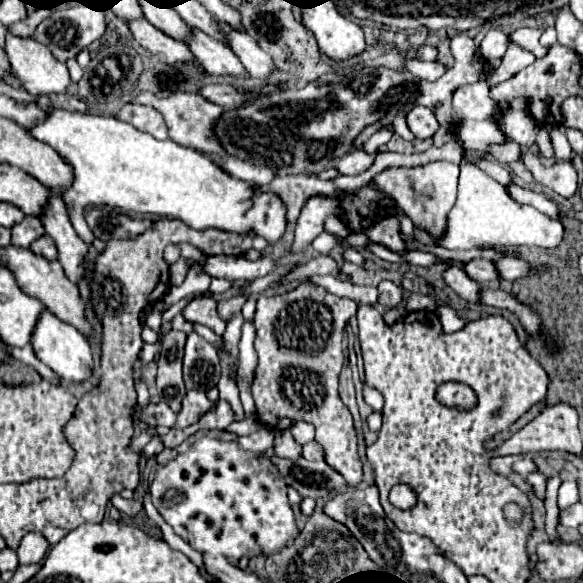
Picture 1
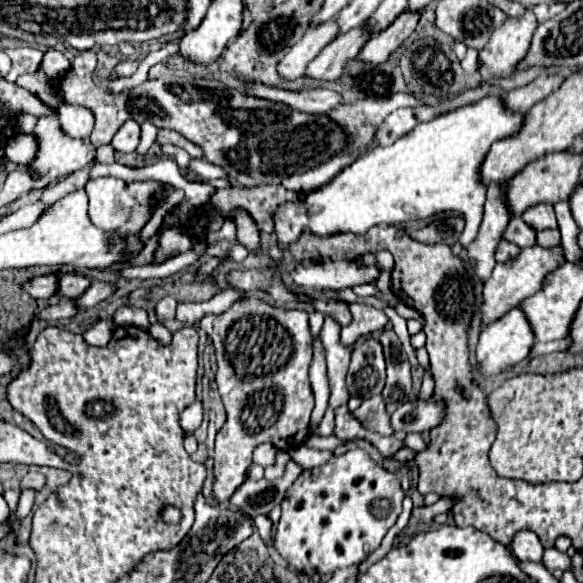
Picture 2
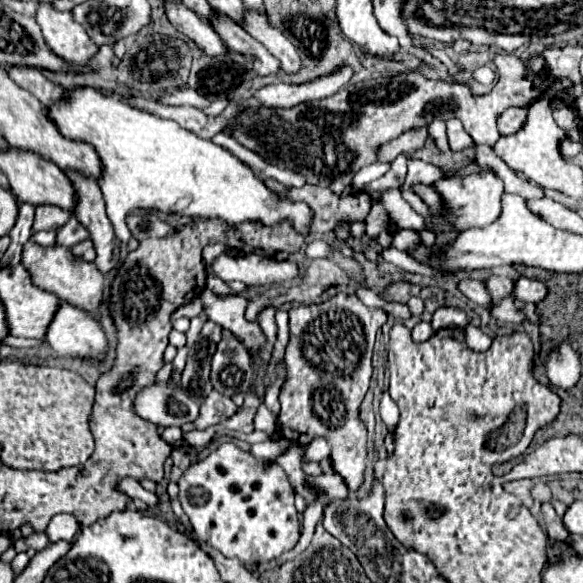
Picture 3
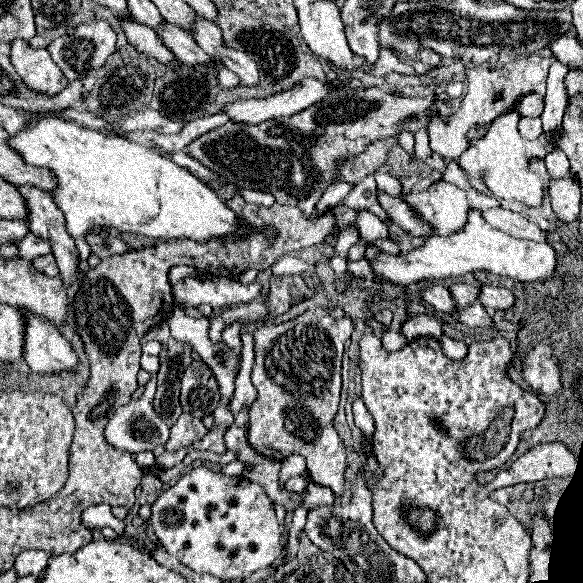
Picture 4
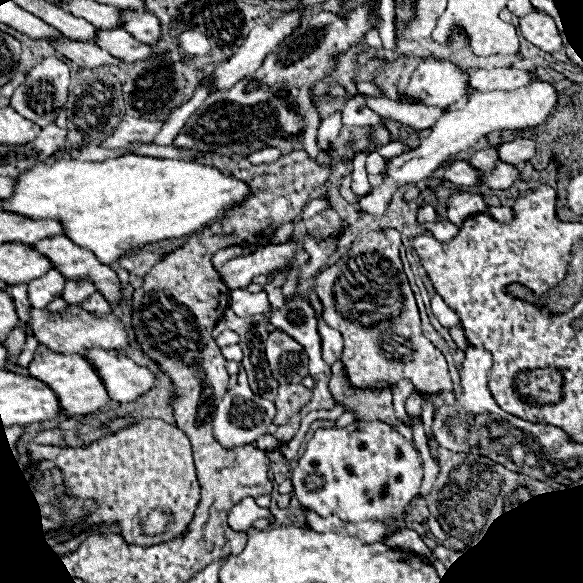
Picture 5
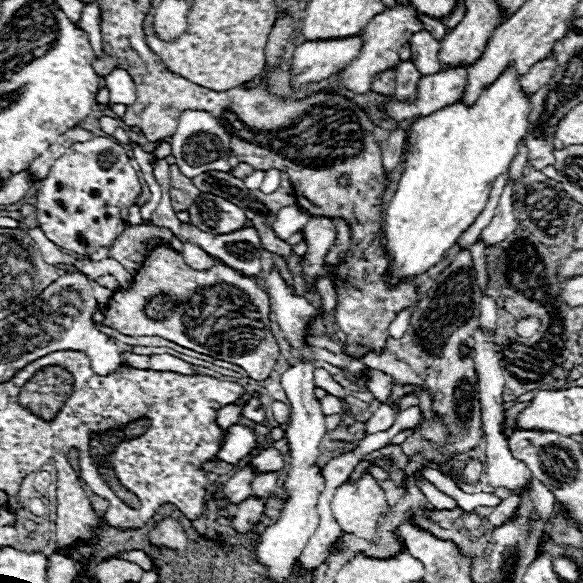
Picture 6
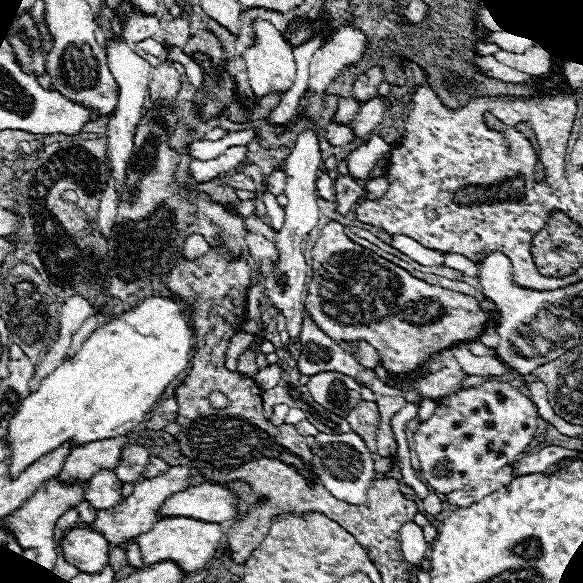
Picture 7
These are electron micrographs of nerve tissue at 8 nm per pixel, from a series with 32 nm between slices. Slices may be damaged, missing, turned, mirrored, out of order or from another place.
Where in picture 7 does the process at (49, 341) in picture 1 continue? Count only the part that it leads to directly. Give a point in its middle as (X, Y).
(213, 502)

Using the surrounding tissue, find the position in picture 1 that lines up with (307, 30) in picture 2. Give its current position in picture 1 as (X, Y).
(235, 23)

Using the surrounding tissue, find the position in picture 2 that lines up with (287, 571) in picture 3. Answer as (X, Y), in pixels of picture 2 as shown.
(288, 580)

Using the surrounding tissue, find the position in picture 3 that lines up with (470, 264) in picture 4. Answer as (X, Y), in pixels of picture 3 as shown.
(505, 254)

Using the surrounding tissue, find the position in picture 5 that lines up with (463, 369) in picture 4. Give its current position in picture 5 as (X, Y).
(518, 230)

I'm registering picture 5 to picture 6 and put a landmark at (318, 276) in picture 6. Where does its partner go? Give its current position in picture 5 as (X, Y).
(274, 249)

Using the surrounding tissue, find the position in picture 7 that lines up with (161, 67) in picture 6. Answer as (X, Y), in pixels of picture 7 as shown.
(371, 553)

